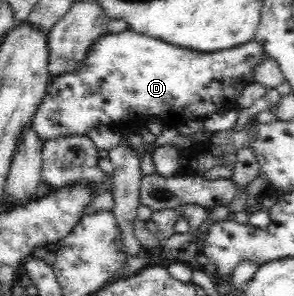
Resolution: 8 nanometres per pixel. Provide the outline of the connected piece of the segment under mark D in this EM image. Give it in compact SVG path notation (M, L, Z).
M129 28L118 33L108 31L88 49L83 67L59 75L50 82L43 101L34 113L31 128L39 136L41 144L44 144L50 138L71 137L74 134L87 136L91 129L102 125L114 127L125 123L130 126L127 119L131 119L131 113L145 121L158 118L161 122L171 120L179 124L204 119L224 110L235 110L241 91L253 83L253 69L261 61L263 53L264 46L255 41L231 49L201 53L179 49Z

